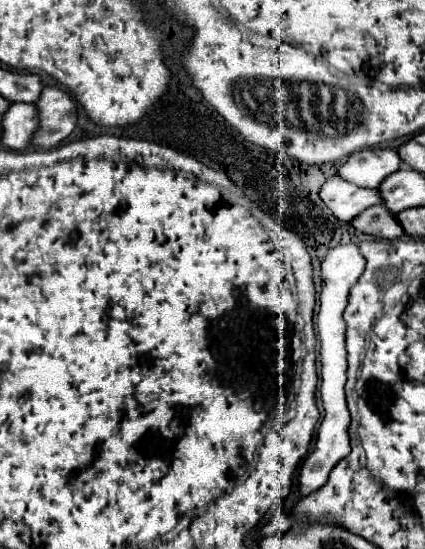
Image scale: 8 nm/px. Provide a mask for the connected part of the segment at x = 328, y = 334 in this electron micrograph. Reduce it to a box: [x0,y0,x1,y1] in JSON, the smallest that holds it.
[299,244,365,496]

